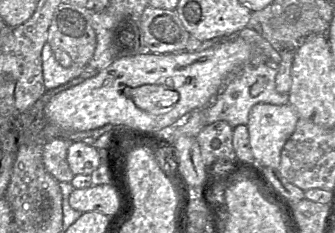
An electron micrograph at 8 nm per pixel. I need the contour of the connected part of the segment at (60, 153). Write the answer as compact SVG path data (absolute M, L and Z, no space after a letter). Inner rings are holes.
M55 138L43 146L43 163L46 170L59 182L71 182L74 174L67 161L67 151L74 141Z

